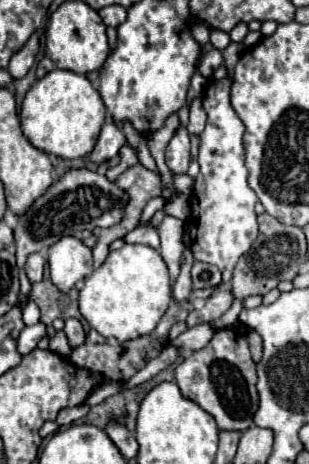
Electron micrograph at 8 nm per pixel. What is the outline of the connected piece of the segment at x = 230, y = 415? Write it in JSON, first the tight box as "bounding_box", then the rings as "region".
{"bounding_box":[175,327,259,431],"region":[[[227,327],[215,331],[207,347],[193,351],[189,357],[185,357],[185,361],[181,361],[175,369],[175,383],[185,399],[195,401],[209,415],[213,415],[221,431],[247,431],[253,425],[253,415],[259,405],[259,395],[255,389],[257,373],[247,339],[235,329]]]}

